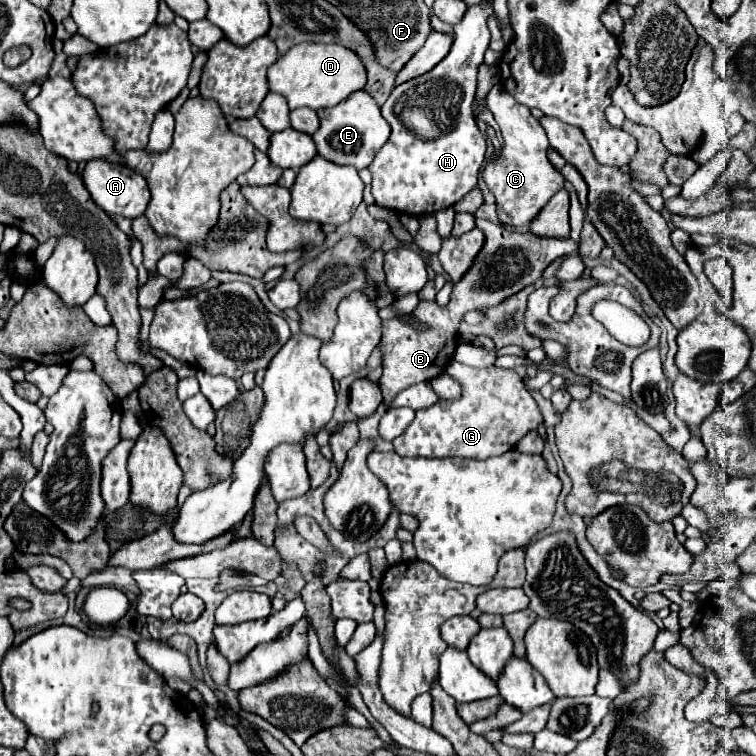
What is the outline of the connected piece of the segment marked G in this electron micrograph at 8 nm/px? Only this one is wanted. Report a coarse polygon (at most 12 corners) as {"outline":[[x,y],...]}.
{"outline":[[451,361],[461,399],[419,409],[397,455],[483,461],[543,423],[513,369]]}

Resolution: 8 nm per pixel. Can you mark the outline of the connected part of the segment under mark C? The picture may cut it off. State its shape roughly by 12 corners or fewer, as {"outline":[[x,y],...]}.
{"outline":[[501,85],[487,107],[503,133],[483,177],[503,225],[531,223],[563,187],[547,133]]}

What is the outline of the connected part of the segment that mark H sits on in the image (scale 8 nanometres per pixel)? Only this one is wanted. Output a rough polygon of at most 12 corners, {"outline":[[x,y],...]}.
{"outline":[[493,7],[397,85],[369,171],[379,207],[431,215],[477,187],[477,69]]}

